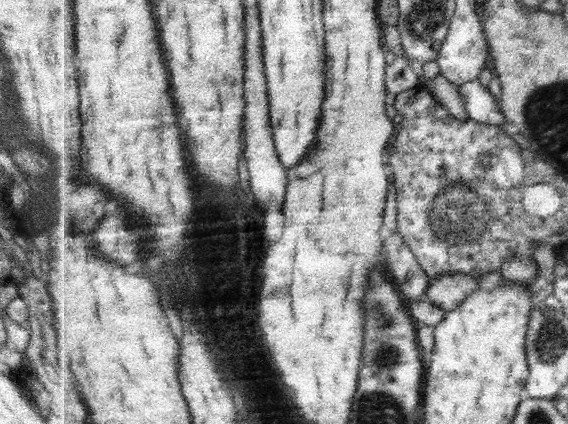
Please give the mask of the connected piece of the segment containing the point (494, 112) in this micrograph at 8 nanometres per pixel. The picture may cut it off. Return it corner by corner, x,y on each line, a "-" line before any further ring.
479,80
459,85
470,119
486,125
497,126
508,123
506,116
500,111
499,101
494,99
488,88

